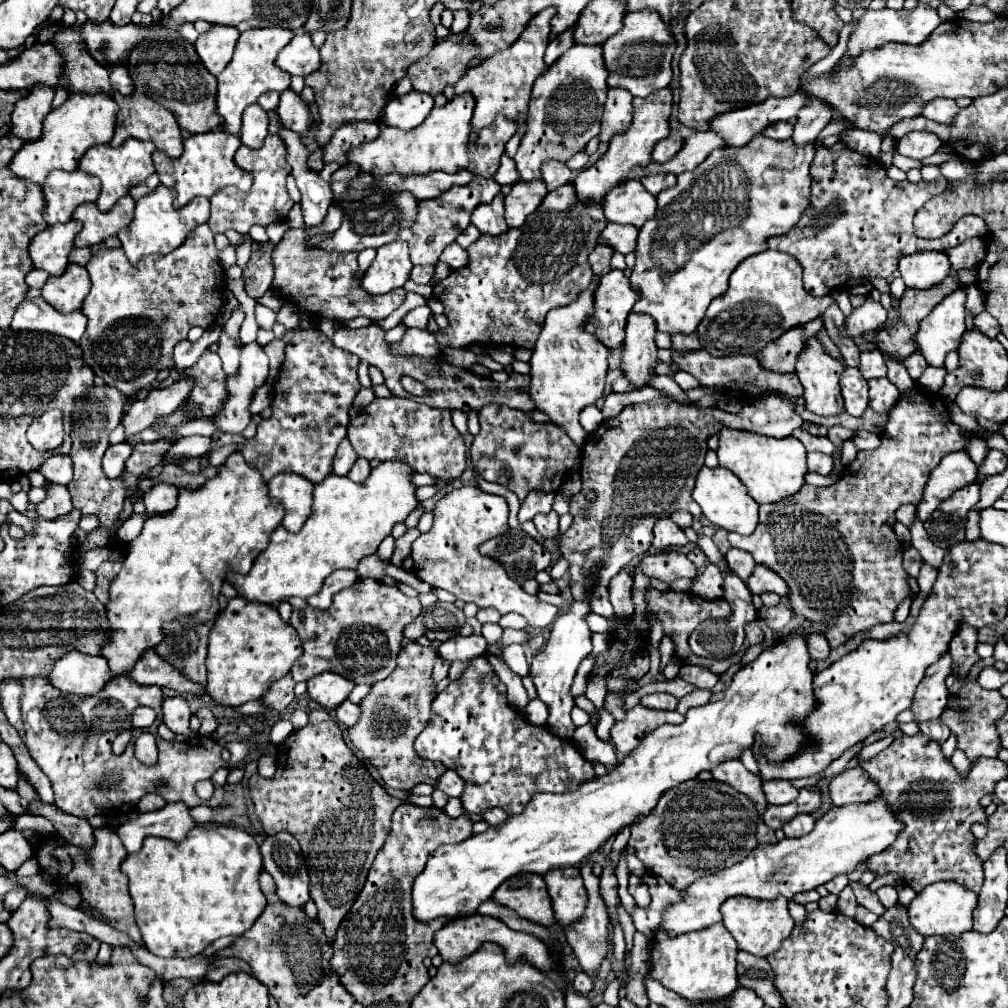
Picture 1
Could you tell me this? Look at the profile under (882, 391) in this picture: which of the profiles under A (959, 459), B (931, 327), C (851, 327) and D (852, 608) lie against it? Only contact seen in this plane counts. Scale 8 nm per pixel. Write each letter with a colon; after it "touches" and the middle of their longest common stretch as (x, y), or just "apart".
A: apart
B: apart
C: apart
D: touches (894, 403)

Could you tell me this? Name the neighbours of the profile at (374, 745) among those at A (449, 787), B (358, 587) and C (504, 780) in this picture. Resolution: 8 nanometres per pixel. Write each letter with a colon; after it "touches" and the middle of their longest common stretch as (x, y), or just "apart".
A: touches (439, 776)
B: touches (394, 667)
C: touches (420, 733)

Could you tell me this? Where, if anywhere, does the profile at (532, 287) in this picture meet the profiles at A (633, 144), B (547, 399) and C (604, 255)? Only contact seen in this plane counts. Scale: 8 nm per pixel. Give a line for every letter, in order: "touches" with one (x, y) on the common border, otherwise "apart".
A: touches (581, 199)
B: touches (559, 307)
C: touches (588, 261)

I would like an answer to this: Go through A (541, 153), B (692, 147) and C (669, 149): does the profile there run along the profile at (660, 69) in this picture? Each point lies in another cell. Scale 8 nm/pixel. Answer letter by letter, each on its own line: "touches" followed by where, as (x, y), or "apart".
A: touches (605, 66)
B: apart
C: apart

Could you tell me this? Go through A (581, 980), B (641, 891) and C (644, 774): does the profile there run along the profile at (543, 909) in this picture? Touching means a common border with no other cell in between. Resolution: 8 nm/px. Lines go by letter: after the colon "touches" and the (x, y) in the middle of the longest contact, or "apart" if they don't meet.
A: apart
B: apart
C: touches (516, 875)

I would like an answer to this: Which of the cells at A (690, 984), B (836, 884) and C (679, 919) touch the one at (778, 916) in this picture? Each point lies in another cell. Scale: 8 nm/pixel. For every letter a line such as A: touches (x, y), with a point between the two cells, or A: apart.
A: touches (731, 935)
B: apart
C: touches (749, 897)

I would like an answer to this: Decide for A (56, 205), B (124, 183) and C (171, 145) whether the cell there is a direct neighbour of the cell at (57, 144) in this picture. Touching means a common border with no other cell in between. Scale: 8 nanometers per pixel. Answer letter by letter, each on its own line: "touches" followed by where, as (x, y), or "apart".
A: touches (60, 170)
B: touches (88, 148)
C: touches (116, 116)

